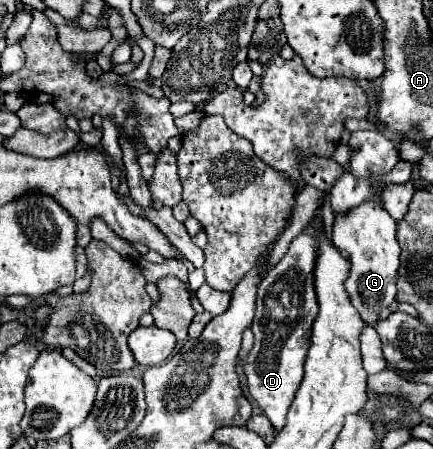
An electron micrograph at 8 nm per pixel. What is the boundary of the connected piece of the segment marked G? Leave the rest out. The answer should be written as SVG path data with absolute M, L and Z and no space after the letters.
M364 201L350 209L348 213L334 215L332 243L348 255L352 267L346 281L352 305L366 323L372 323L376 315L390 307L396 295L396 277L400 265L400 245L396 241L396 221L374 201Z

